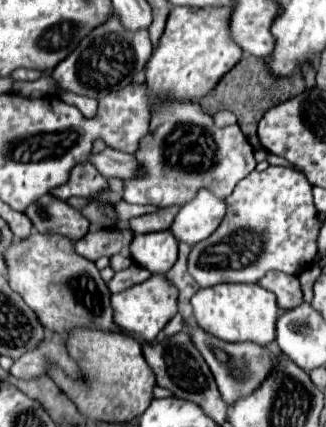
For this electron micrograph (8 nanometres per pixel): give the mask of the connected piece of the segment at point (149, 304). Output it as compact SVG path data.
M153 274L149 280L131 286L119 294L111 296L111 306L115 310L115 322L133 336L143 336L147 342L155 340L165 324L177 314L177 288L163 274Z

